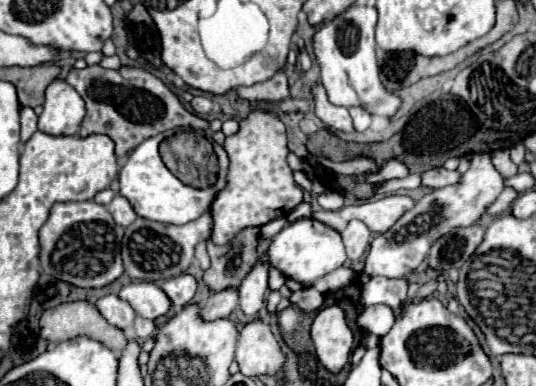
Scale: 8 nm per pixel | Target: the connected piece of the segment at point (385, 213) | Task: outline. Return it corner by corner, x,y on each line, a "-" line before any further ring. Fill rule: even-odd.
391,195
383,199
369,199
351,207
343,207
339,211
317,211
313,213
313,219
343,231
343,221
361,219
369,231
373,233
385,233
389,231
395,221
413,207
413,199
407,195

